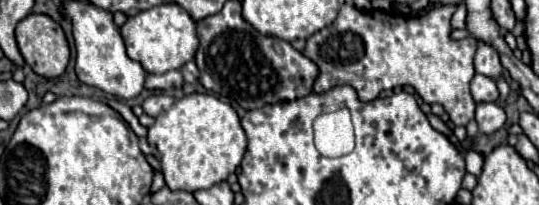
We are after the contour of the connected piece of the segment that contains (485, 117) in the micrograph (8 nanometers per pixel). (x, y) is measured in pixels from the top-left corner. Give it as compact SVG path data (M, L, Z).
M479 103L477 105L477 113L475 113L475 121L479 125L479 131L489 135L497 129L501 129L505 125L505 111L499 103Z

